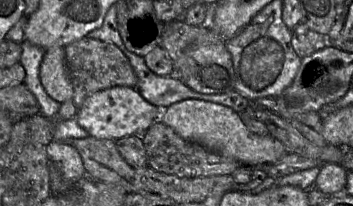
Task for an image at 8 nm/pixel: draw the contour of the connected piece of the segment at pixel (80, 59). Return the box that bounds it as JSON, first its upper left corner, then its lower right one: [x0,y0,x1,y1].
[65,37,138,108]

